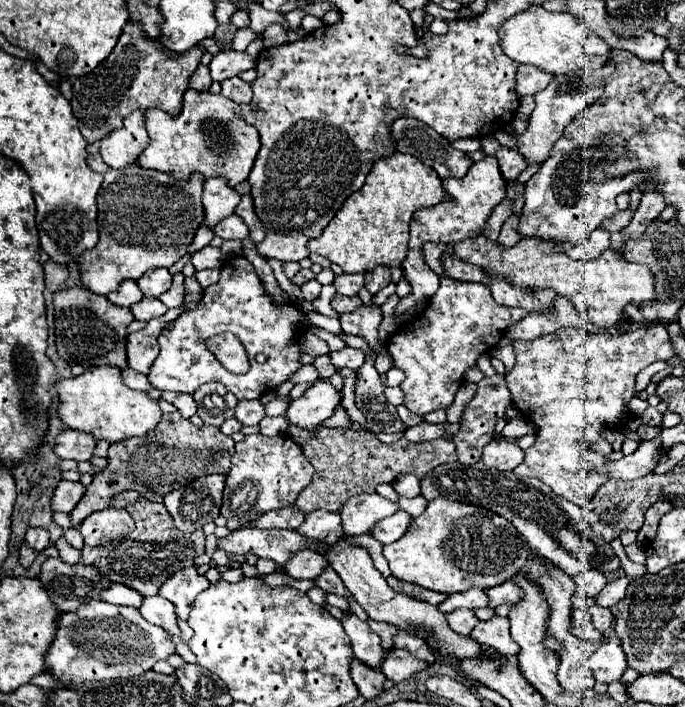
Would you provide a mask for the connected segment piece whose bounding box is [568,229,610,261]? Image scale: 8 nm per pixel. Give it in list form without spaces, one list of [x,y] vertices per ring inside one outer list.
[[[594,231],[590,241],[588,241],[588,247],[574,247],[568,251],[568,255],[572,259],[584,259],[584,261],[590,261],[594,257],[600,257],[600,253],[604,253],[606,249],[610,247],[610,235],[606,231]]]

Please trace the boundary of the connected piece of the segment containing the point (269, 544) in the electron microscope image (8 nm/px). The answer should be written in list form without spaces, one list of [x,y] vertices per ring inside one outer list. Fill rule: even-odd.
[[[244,527],[244,529],[232,531],[228,537],[218,539],[216,549],[222,549],[226,555],[242,555],[242,557],[248,555],[248,553],[254,553],[256,557],[272,559],[276,565],[284,565],[284,561],[288,561],[294,551],[306,549],[304,547],[306,543],[308,543],[306,537],[298,535],[292,529],[252,529],[252,527]]]

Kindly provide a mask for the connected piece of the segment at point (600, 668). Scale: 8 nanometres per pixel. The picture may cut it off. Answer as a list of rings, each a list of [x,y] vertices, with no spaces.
[[[608,637],[606,643],[590,657],[590,671],[594,679],[606,685],[612,681],[620,681],[626,667],[626,657],[616,637]]]

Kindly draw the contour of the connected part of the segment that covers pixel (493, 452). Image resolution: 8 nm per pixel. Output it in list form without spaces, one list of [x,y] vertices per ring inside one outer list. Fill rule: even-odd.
[[[492,439],[484,449],[482,449],[482,457],[480,461],[486,467],[494,467],[500,471],[512,471],[514,467],[518,467],[522,463],[522,449],[514,443],[508,443],[506,439]]]

